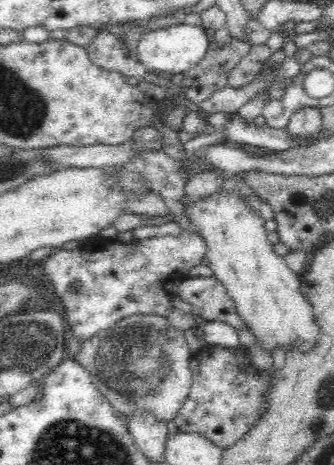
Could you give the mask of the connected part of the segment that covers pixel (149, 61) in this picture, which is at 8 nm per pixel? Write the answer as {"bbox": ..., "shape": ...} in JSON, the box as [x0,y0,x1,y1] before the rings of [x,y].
{"bbox":[137,24,209,73],"shape":[[[190,24],[171,25],[145,32],[137,43],[137,59],[146,64],[150,72],[165,71],[166,73],[184,73],[194,67],[208,49],[209,37],[200,26]]]}

